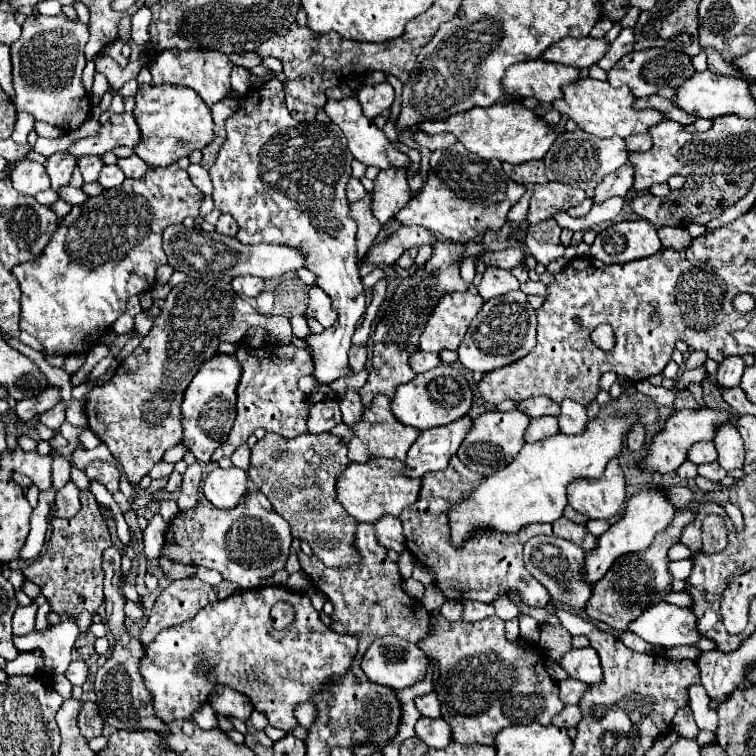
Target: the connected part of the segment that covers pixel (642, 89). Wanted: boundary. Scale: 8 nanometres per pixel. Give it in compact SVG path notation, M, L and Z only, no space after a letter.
M643 49L643 51L631 51L625 55L625 59L619 59L617 67L613 67L607 73L607 83L611 87L621 87L627 85L633 93L633 97L649 97L661 87L679 87L691 73L693 73L691 57L679 53L679 51L669 51L669 49Z

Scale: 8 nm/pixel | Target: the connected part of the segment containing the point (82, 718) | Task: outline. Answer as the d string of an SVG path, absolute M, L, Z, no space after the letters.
M83 703L81 713L79 713L79 729L85 739L91 739L95 735L101 735L103 731L103 721L99 715L99 709L95 703Z

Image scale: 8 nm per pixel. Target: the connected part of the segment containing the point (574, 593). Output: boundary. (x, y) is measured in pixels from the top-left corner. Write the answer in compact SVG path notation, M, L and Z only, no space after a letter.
M533 537L525 543L525 567L527 571L549 591L549 595L575 613L581 613L591 597L591 587L581 581L583 571L583 549L561 537Z

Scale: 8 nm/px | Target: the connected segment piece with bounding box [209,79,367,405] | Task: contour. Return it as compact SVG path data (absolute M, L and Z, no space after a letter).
M271 79L269 83L251 89L247 95L239 99L239 109L225 121L227 139L219 149L217 161L213 163L213 171L209 171L213 181L213 201L221 213L229 213L235 217L239 231L237 239L247 245L255 243L271 243L271 245L287 245L297 247L305 255L305 267L315 273L317 285L331 297L333 307L339 313L339 319L333 327L319 335L309 335L303 343L309 347L309 355L313 359L313 377L319 383L315 389L307 393L309 403L321 403L333 397L331 383L349 377L353 369L349 367L349 347L351 337L359 319L363 317L365 289L359 277L359 259L355 257L355 241L357 241L357 223L349 217L349 201L341 201L341 191L345 193L347 181L351 177L351 161L353 155L347 149L347 139L341 129L333 123L299 123L295 121L287 107L283 95L283 83L279 79Z

